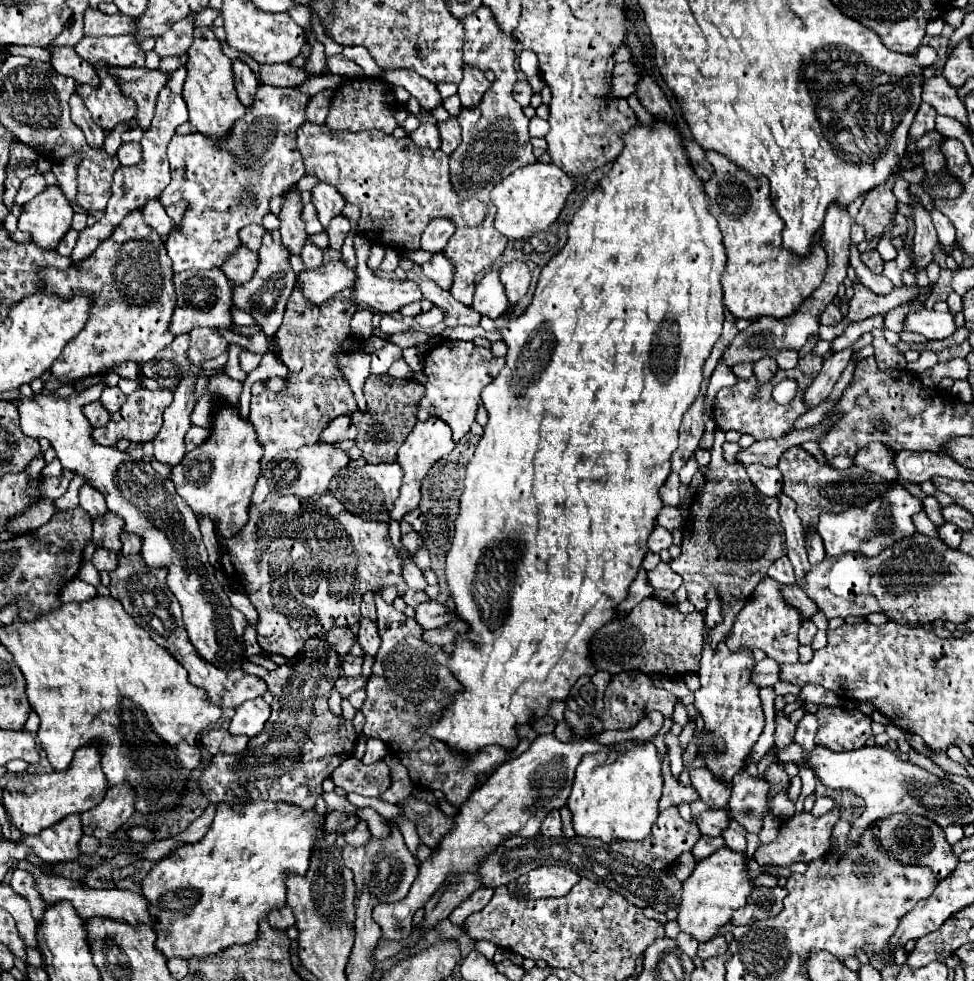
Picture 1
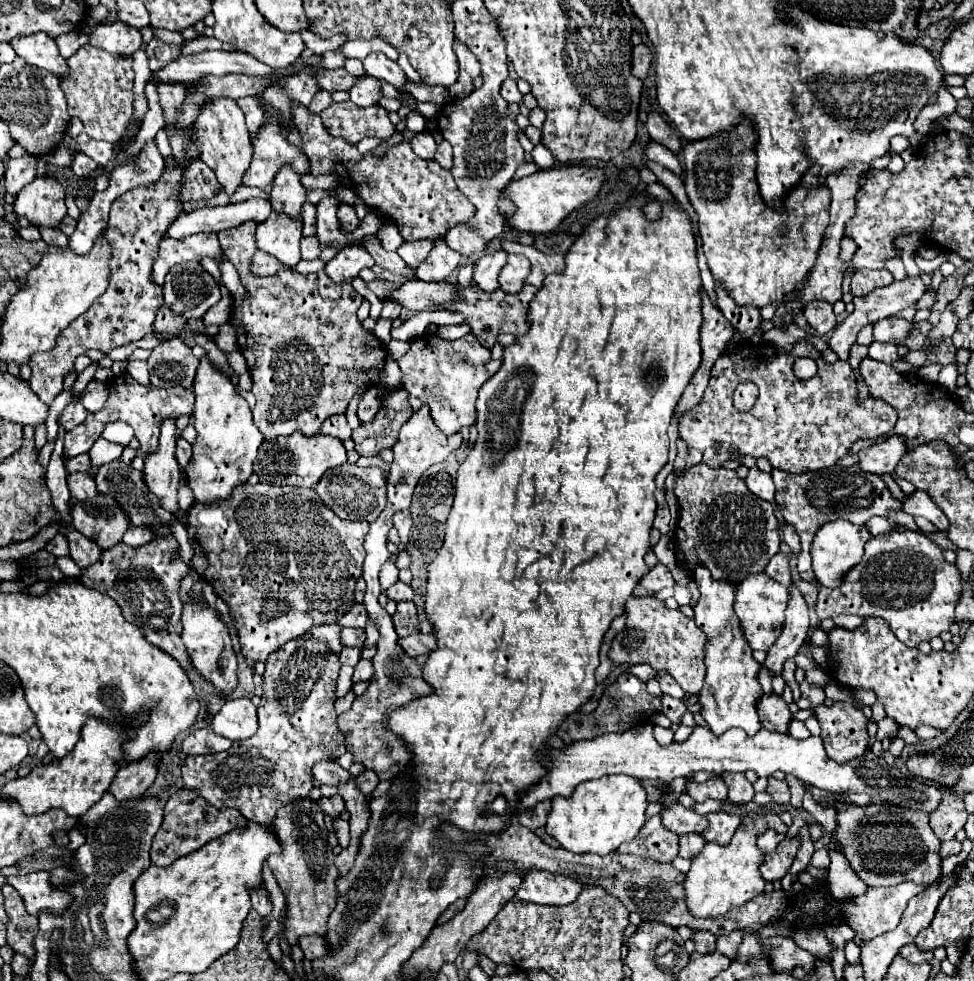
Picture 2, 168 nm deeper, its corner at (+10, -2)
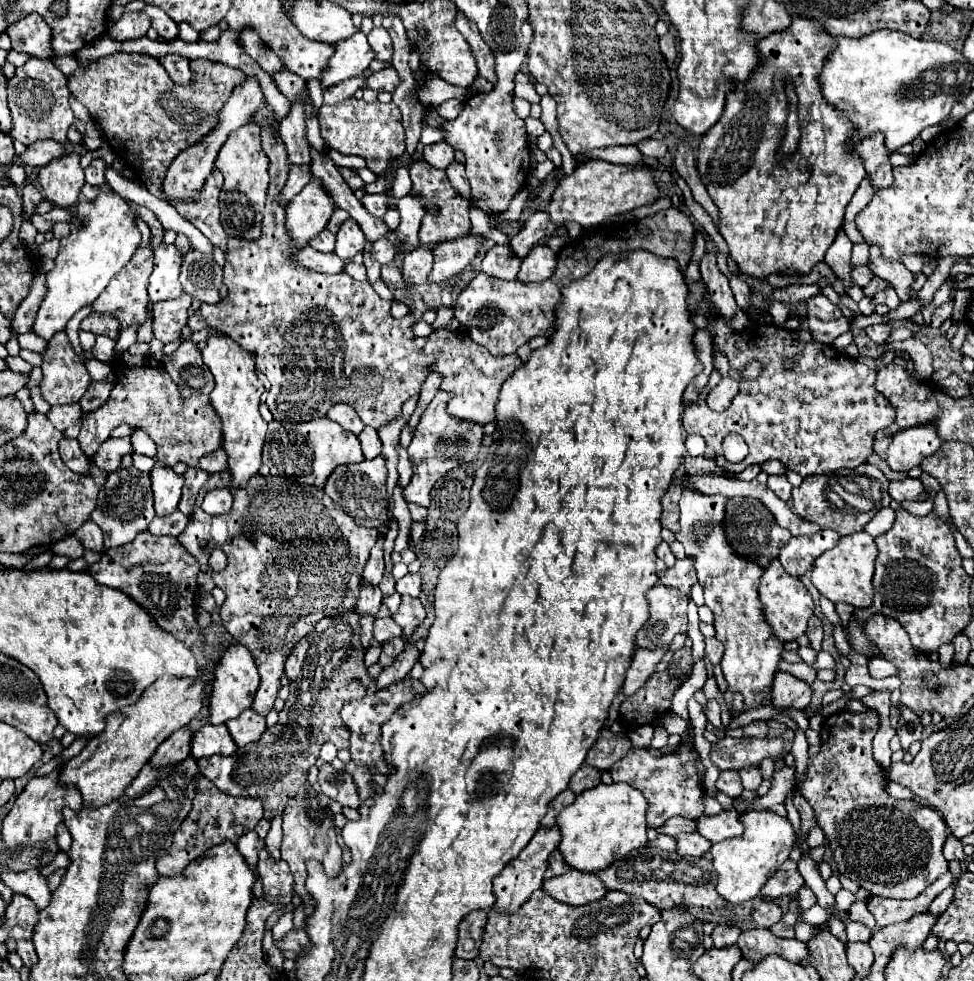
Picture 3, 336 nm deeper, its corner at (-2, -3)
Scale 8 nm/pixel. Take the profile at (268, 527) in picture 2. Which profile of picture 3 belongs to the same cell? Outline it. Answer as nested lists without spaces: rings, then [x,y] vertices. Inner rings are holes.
[[[227,471],[209,475],[209,481],[205,483],[205,487],[201,487],[197,495],[189,523],[177,539],[197,559],[197,563],[201,565],[201,571],[207,571],[207,559],[213,549],[221,549],[227,555],[227,567],[219,573],[213,573],[211,577],[215,585],[223,589],[227,595],[225,603],[221,605],[221,619],[225,629],[233,635],[237,643],[245,645],[251,651],[261,675],[261,685],[255,693],[253,711],[265,717],[273,709],[273,703],[281,689],[283,663],[289,657],[289,651],[295,647],[295,643],[301,637],[305,637],[309,631],[313,631],[313,625],[321,621],[325,615],[331,617],[347,609],[355,609],[359,583],[361,583],[361,571],[369,559],[371,547],[377,543],[377,537],[379,537],[379,529],[357,525],[319,487],[297,483],[285,477],[283,479],[271,477],[271,475],[263,477],[257,473],[253,475],[253,479],[247,483],[245,489],[235,489],[235,487],[229,487]],[[217,487],[227,487],[233,493],[233,507],[227,515],[215,517],[215,515],[207,515],[201,509],[201,501],[207,491]],[[201,539],[209,541],[207,549],[199,547]]]

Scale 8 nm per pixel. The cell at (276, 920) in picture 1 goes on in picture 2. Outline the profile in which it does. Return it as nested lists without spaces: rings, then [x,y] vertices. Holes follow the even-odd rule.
[[[263,888],[261,892],[259,892],[259,890],[253,890],[253,894],[251,894],[251,902],[253,902],[253,908],[255,908],[263,918],[271,914],[273,904],[271,904],[271,900],[269,900],[269,892],[267,892],[265,888]]]

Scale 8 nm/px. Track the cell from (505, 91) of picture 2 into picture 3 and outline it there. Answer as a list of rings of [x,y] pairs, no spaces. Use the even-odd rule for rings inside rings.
[[[517,73],[517,75],[515,75],[515,89],[513,89],[513,93],[515,93],[517,97],[527,99],[529,103],[539,103],[539,101],[541,101],[539,93],[535,91],[535,85],[533,85],[531,77],[525,75],[525,73]]]

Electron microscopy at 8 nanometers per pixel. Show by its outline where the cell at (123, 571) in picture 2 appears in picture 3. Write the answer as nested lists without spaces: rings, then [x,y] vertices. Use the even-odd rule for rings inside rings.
[[[141,531],[131,543],[109,549],[97,563],[89,567],[97,583],[125,591],[135,599],[163,629],[175,639],[191,647],[199,639],[199,625],[195,619],[195,595],[199,563],[177,541],[177,537],[159,537],[151,531]]]

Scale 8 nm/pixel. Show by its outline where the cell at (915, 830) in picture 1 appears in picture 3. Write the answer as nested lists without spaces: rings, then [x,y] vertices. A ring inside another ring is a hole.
[[[873,709],[865,713],[839,711],[829,715],[821,725],[821,755],[808,760],[807,771],[795,789],[815,809],[817,825],[827,837],[839,875],[853,879],[871,895],[889,899],[913,899],[949,869],[949,863],[943,859],[947,825],[933,807],[925,807],[917,801],[895,801],[887,795],[885,769],[873,759],[871,753],[871,743],[877,729],[879,715]],[[859,791],[865,791],[867,795],[861,799]]]

